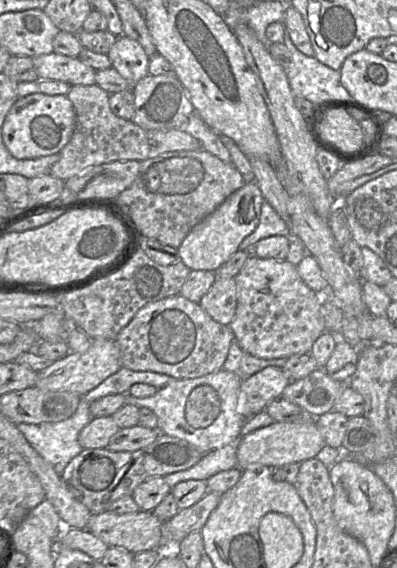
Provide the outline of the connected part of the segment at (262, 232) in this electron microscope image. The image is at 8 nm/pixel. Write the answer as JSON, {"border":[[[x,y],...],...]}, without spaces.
{"border":[[[264,201],[256,229],[240,243],[238,250],[251,250],[259,240],[270,236],[292,237],[292,234],[288,224]]]}

